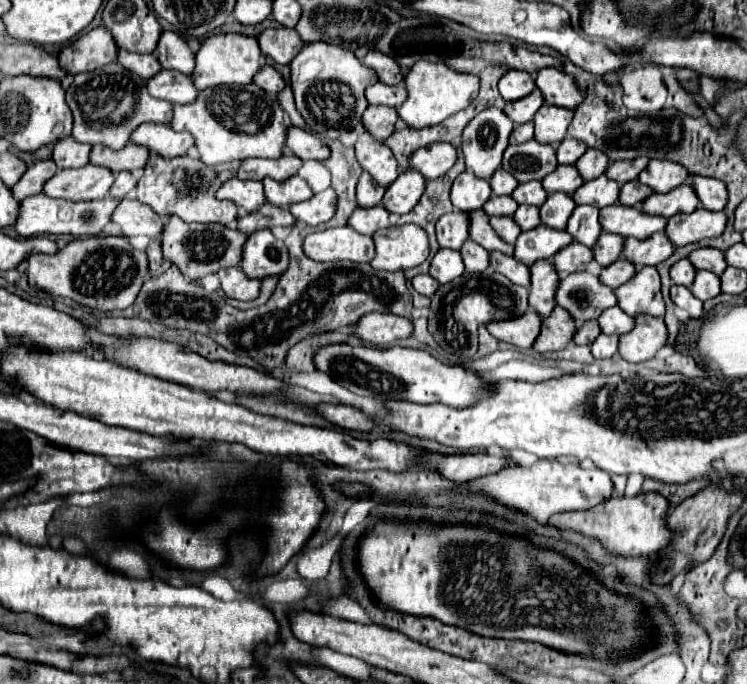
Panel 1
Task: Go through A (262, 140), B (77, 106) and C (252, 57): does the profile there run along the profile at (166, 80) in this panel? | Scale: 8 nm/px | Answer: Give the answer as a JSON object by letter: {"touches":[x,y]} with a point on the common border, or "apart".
{"A":{"touches":[188,102]},"B":{"touches":[155,97]},"C":{"touches":[193,83]}}

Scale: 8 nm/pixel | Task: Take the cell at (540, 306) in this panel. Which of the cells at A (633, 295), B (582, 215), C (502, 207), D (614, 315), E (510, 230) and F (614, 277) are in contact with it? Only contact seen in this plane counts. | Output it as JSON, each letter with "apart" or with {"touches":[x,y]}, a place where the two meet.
{"A":"apart","B":"apart","C":"apart","D":"apart","E":"apart","F":"apart"}

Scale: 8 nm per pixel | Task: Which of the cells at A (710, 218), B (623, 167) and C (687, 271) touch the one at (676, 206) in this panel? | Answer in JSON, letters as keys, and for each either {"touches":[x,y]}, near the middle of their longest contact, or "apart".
{"A":{"touches":[682,212]},"B":"apart","C":"apart"}

